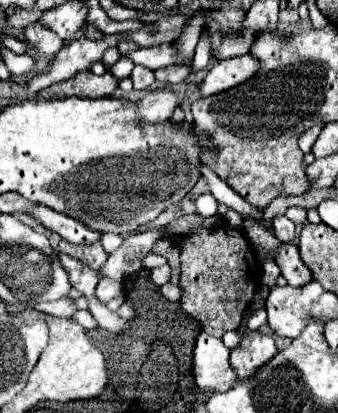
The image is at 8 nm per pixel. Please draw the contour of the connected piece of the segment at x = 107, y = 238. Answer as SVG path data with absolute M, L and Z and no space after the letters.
M106 233L102 235L101 243L107 253L113 253L123 243L123 237L119 237L119 235L113 233Z

